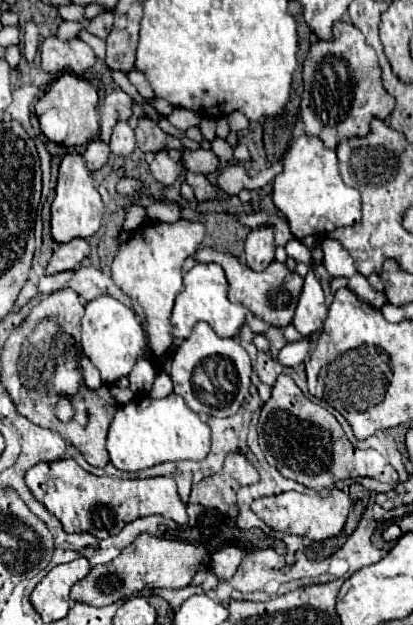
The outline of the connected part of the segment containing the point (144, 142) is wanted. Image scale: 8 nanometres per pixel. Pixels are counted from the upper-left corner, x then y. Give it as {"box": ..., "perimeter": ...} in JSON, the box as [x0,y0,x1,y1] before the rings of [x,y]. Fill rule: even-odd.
{"box":[136,117,184,153],"perimeter":[[[144,117],[140,119],[138,123],[138,129],[136,129],[136,141],[138,141],[138,147],[142,153],[156,153],[158,149],[162,147],[168,147],[168,149],[183,150],[184,145],[182,141],[178,141],[176,137],[164,133],[156,121]]]}

